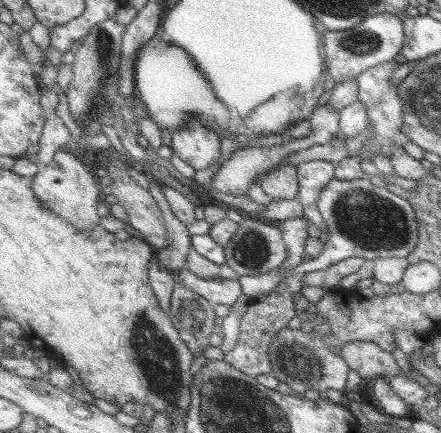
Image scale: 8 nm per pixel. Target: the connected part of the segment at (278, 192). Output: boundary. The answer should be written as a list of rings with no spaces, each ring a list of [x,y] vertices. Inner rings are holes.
[[[292,164],[281,165],[267,174],[260,183],[264,191],[273,200],[297,199],[301,188],[299,166]]]

